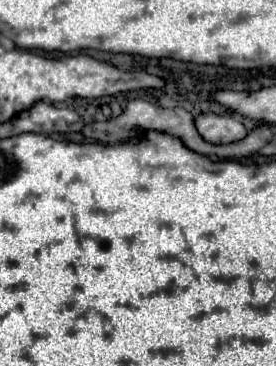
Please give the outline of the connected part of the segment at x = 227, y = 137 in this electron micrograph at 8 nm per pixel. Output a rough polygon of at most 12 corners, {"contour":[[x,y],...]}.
{"contour":[[203,113],[195,127],[211,143],[245,137],[245,125],[227,115]]}

